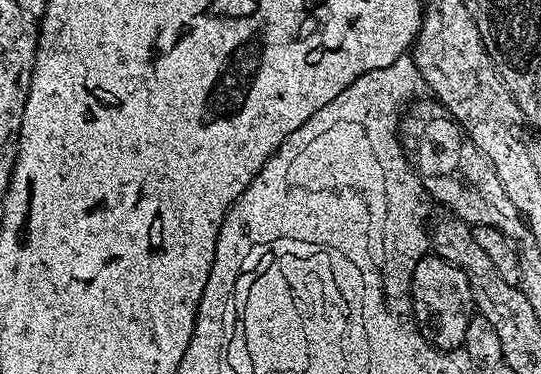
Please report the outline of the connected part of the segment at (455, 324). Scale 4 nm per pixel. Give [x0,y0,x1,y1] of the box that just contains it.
[412,256,474,350]

